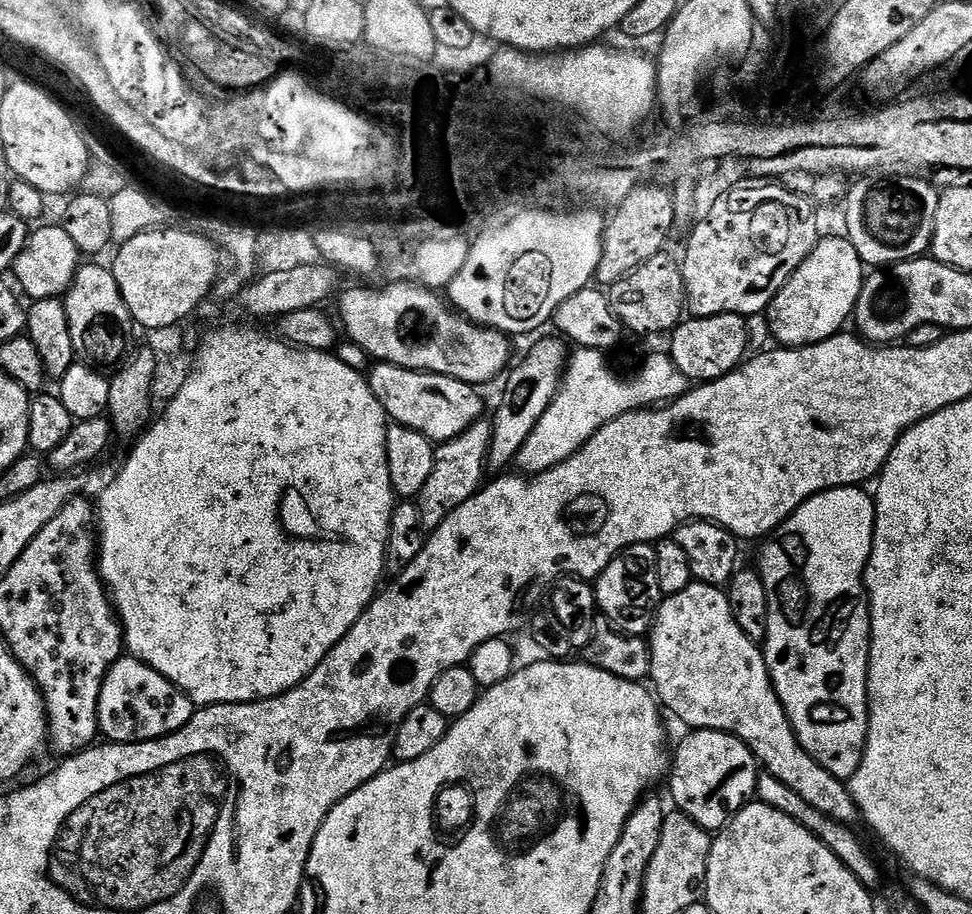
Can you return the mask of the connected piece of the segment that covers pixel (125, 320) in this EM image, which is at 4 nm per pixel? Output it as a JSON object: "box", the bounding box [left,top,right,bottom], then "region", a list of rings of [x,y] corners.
{"box":[63,262,134,365],"region":[[[100,262],[81,263],[72,280],[72,287],[63,297],[66,322],[70,322],[70,342],[74,342],[77,357],[89,365],[119,365],[129,355],[128,343],[132,340],[134,321],[118,290],[111,267],[104,265],[103,268],[96,263]]]}

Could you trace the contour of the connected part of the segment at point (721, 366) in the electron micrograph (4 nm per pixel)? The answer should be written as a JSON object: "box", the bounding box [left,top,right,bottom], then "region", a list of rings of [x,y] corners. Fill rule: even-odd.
{"box":[670,314,749,382],"region":[[[718,314],[685,319],[670,333],[670,355],[674,366],[686,374],[690,382],[717,380],[744,363],[748,352],[749,321],[738,314]]]}

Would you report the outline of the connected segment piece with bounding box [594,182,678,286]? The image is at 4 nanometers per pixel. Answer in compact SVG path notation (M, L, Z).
M648 182L635 188L611 216L604 225L601 258L594 277L595 283L600 286L616 284L635 268L665 251L664 243L668 240L672 223L677 223L678 220L673 193L656 182Z

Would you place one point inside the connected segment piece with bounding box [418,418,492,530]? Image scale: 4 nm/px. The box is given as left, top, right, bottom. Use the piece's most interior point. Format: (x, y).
(459, 464)

